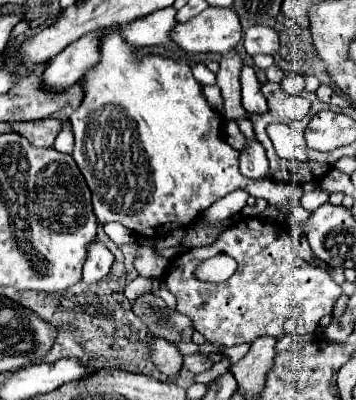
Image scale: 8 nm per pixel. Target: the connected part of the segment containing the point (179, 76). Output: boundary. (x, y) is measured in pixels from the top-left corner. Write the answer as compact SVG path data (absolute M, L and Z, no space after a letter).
M112 29L112 33L106 35L106 39L102 41L102 59L96 67L92 67L84 77L82 77L82 87L86 91L84 95L84 101L82 105L70 115L70 125L72 125L72 131L74 131L74 161L80 169L80 173L84 175L86 183L88 183L88 189L92 191L92 205L94 205L94 215L98 217L100 223L108 223L108 221L116 221L116 223L122 223L126 229L130 229L132 233L136 233L138 237L148 237L148 239L158 239L162 235L166 235L168 231L174 231L174 229L180 229L180 227L188 227L192 221L196 221L214 201L226 197L228 193L232 193L234 189L248 189L252 197L256 199L266 199L270 205L278 205L278 207L286 207L288 203L294 203L298 205L304 191L302 191L302 185L296 185L296 183L276 183L272 179L264 179L264 181L250 181L250 179L244 179L244 175L240 175L238 171L238 151L232 149L226 141L224 141L224 117L216 111L210 109L208 101L204 99L202 91L200 91L200 83L194 79L192 75L192 69L184 63L184 61L174 61L174 59L168 59L168 57L158 57L158 55L146 55L142 57L140 61L134 59L134 53L136 49L134 47L128 47L126 41L122 39L120 31Z

